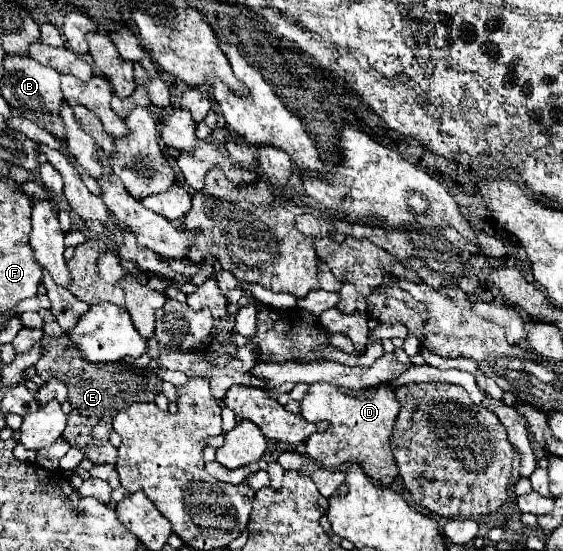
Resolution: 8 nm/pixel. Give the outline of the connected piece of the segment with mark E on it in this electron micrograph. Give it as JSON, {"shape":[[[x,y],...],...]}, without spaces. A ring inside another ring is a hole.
{"shape":[[[44,337],[44,355],[36,363],[38,375],[56,377],[68,387],[68,401],[72,405],[72,411],[68,415],[68,425],[64,429],[64,439],[72,447],[78,447],[84,451],[84,455],[94,461],[94,465],[102,463],[116,463],[116,449],[108,443],[108,435],[112,431],[112,419],[118,411],[130,407],[132,403],[140,401],[152,401],[160,389],[162,381],[150,371],[150,369],[136,369],[134,365],[126,361],[116,363],[88,363],[80,357],[80,351],[72,347],[72,341],[62,337]]]}

